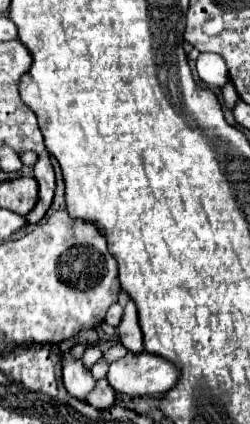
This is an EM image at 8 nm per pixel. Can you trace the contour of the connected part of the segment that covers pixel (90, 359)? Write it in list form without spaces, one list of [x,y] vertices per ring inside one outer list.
[[[90,346],[90,348],[86,348],[86,352],[84,352],[84,356],[82,356],[82,362],[84,362],[84,366],[90,370],[100,358],[102,358],[102,352],[100,352],[96,346]]]

